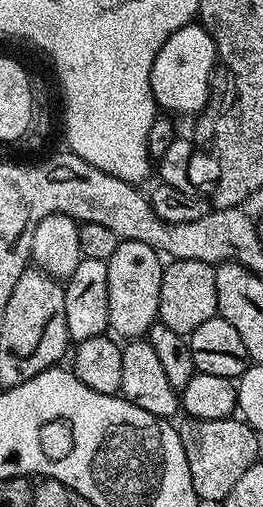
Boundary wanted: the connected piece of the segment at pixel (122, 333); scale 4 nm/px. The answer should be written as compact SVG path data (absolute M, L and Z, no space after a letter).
M128 238L119 241L116 252L112 252L105 263L108 268L109 329L115 330L113 333L122 340L138 340L149 335L158 317L163 259L148 244L140 244L140 240Z

